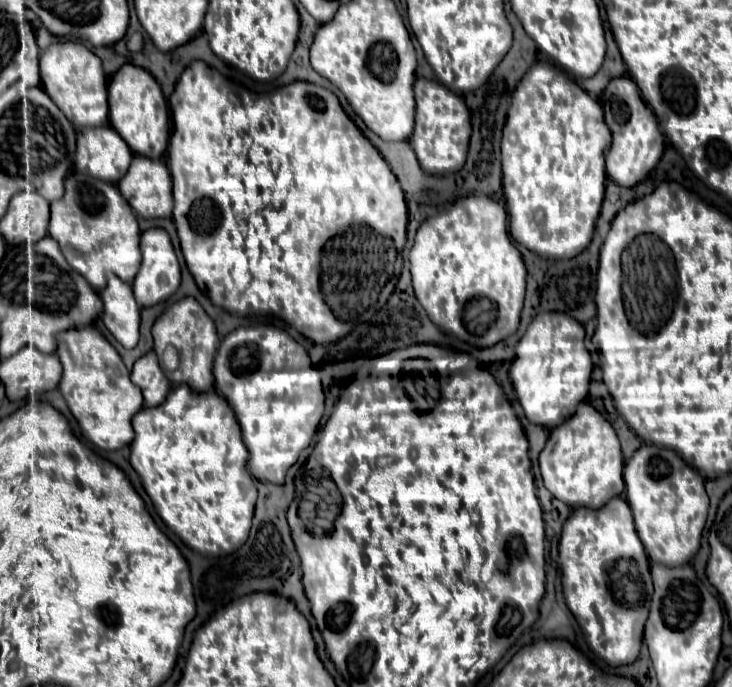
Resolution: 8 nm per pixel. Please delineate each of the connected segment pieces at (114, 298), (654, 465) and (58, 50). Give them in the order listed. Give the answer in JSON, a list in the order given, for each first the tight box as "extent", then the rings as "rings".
[{"extent":[99,274,139,348],"rings":[[[117,274],[107,276],[105,288],[99,290],[103,302],[101,320],[125,348],[133,348],[139,340],[139,306],[131,286]]]},{"extent":[625,444,709,566],"rings":[[[641,444],[625,462],[625,498],[633,510],[637,534],[651,562],[679,566],[689,562],[699,550],[701,532],[707,520],[709,498],[703,476],[693,470],[675,450]]]},{"extent":[39,42,107,126],"rings":[[[53,42],[41,52],[39,58],[43,90],[53,98],[59,110],[77,126],[103,126],[107,124],[107,78],[97,54],[87,50],[81,42]]]}]

